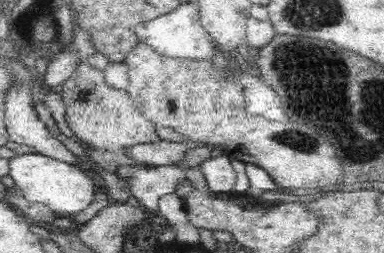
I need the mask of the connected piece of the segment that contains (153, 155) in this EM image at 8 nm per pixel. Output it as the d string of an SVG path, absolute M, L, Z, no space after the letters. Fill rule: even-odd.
M165 140L157 143L137 143L126 149L126 153L149 166L176 166L185 159L187 148L183 143Z

